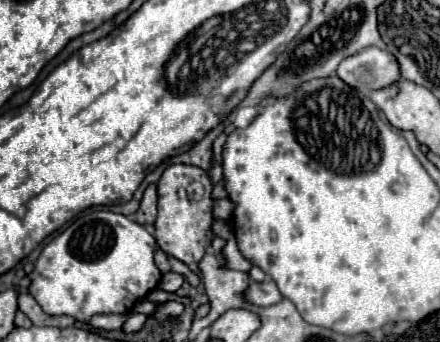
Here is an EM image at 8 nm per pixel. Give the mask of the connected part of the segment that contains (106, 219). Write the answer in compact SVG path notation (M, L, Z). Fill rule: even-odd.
M98 207L86 209L42 249L38 261L34 263L34 271L30 273L32 283L28 291L48 315L70 315L82 323L88 323L94 315L130 311L134 303L144 299L160 283L162 273L154 265L154 247L156 241L144 225L120 213Z

